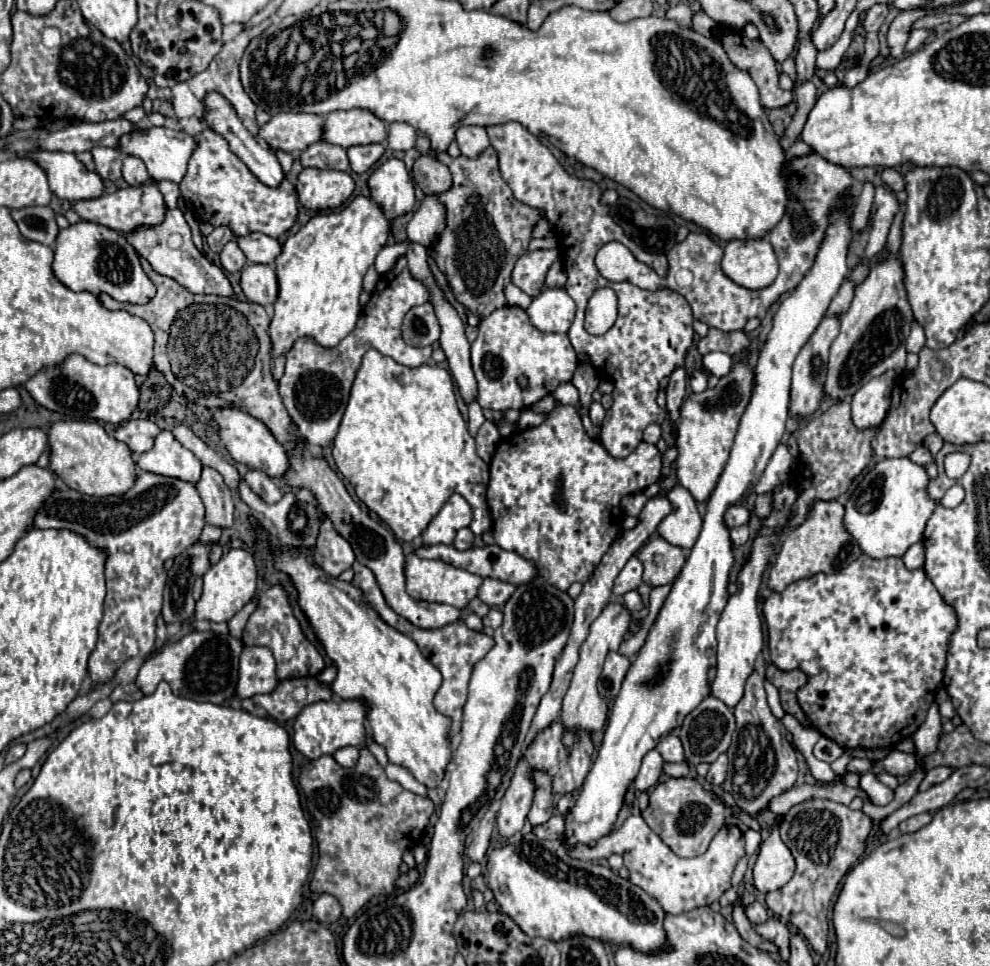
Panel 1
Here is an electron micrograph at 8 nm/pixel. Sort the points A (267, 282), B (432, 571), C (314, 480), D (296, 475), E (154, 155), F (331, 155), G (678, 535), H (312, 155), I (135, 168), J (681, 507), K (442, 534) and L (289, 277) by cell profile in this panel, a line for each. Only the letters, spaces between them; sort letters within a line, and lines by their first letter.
A
B
C D
E
F H
G J
I
K
L

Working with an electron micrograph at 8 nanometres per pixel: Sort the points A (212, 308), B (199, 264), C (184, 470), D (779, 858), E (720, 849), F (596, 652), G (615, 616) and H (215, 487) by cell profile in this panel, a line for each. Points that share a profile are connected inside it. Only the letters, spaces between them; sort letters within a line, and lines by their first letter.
A
B
C
D
E
F G
H

